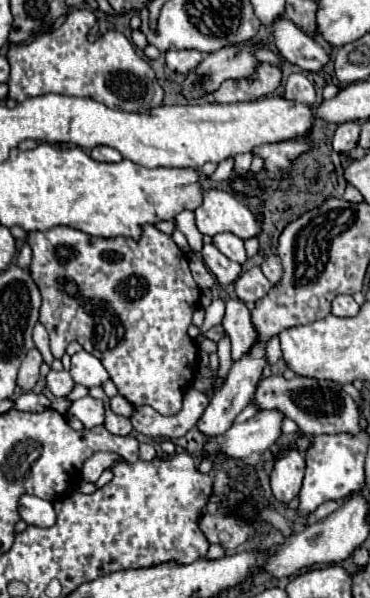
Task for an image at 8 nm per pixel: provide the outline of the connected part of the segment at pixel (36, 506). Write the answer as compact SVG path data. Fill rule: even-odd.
M24 495L18 503L18 511L20 511L20 517L28 525L52 527L56 523L54 505L46 499L40 499L40 497L34 497L34 495Z

